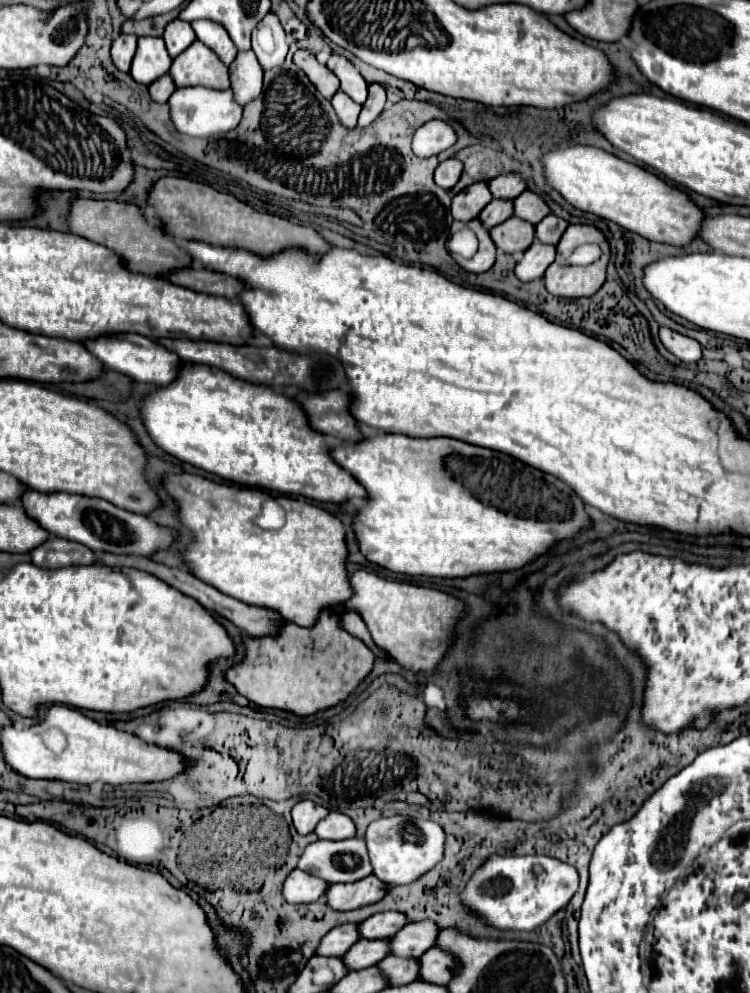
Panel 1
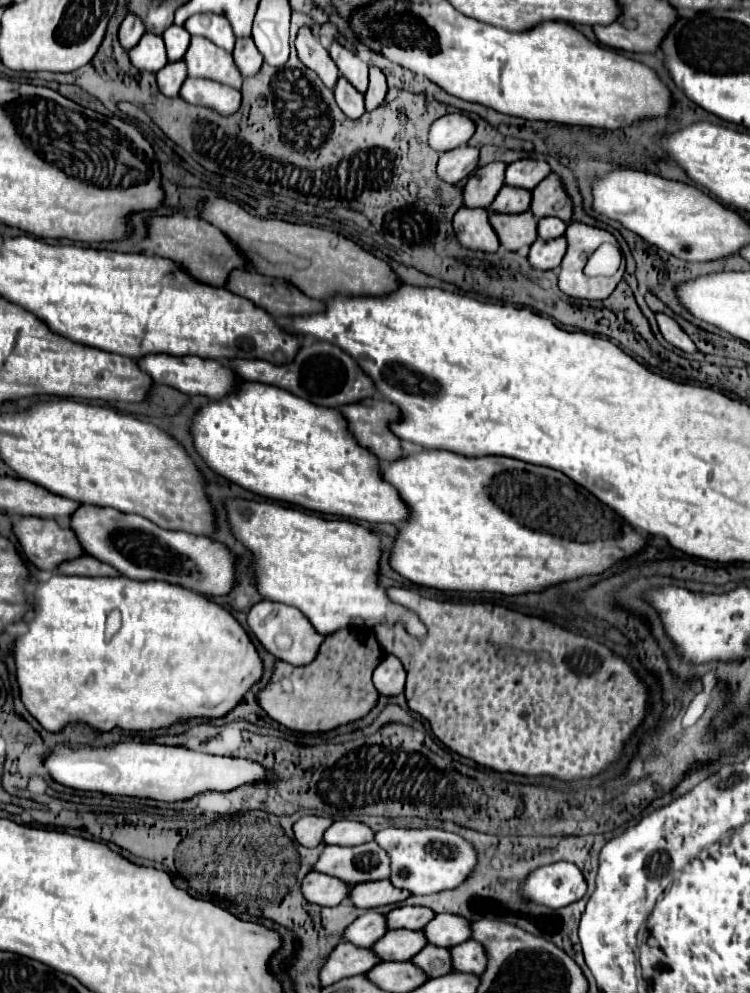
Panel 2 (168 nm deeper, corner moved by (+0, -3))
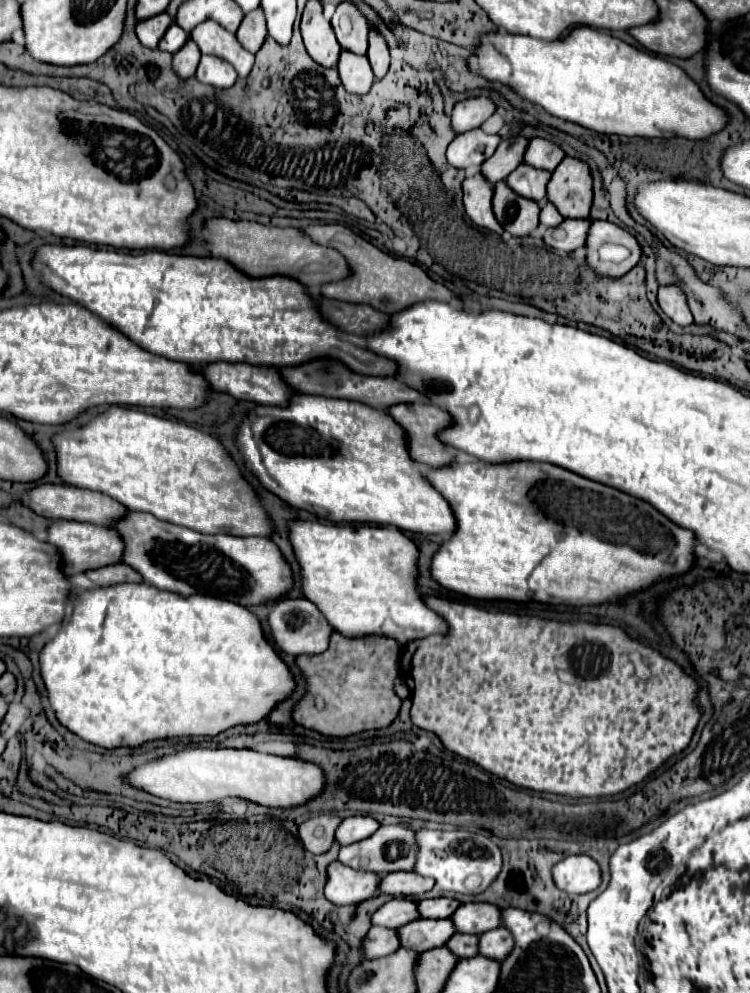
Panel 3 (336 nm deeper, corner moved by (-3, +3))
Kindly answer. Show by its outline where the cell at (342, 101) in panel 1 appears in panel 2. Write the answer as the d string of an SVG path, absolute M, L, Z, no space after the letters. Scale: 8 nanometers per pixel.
M344 77L338 79L334 93L336 93L338 107L344 111L346 117L350 117L350 119L362 117L362 113L366 111L364 109L364 93L358 93L358 89L354 89L350 85L350 81L346 81Z

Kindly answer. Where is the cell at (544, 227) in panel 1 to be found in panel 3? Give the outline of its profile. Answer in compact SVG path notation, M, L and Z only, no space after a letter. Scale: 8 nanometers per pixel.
M547 201L547 203L543 203L539 221L541 221L543 225L547 225L547 227L557 227L557 225L563 221L563 217L561 217L561 213Z

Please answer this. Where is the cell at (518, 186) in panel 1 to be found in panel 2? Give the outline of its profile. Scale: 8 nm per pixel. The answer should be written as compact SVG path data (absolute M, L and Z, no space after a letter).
M520 159L508 165L506 169L506 185L534 189L544 177L550 175L550 165L546 161L534 159Z

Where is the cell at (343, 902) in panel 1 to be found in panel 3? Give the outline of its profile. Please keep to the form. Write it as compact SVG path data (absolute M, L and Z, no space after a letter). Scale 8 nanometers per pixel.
M401 871L401 873L387 873L381 879L379 891L385 895L391 895L391 897L399 897L399 895L401 897L415 897L415 895L429 891L433 885L435 885L433 879L413 875L411 871L409 873Z

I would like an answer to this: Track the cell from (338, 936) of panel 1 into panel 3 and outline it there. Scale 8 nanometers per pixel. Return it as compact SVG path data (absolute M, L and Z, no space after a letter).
M391 899L373 913L371 923L379 925L379 927L387 927L387 929L397 929L397 927L401 927L401 925L413 921L413 919L419 919L417 907L415 907L413 901Z

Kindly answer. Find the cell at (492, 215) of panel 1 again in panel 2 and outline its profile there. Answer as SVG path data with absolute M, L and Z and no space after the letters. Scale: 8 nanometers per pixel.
M504 185L490 209L498 213L524 213L530 209L530 201L532 201L532 193L528 189Z

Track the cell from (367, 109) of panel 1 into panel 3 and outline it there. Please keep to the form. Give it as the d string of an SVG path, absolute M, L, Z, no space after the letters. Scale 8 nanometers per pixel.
M371 29L371 33L369 33L367 59L371 63L375 79L383 79L385 73L389 71L389 49L387 49L385 39L375 29Z

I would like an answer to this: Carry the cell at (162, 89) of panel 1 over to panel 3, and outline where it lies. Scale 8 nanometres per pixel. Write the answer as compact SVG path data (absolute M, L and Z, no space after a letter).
M189 39L189 43L185 43L185 47L181 51L177 51L173 55L173 71L179 79L189 79L195 75L197 65L199 65L199 47Z

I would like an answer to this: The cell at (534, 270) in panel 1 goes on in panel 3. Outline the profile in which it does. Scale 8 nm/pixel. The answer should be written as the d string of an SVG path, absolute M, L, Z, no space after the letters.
M565 219L561 225L545 231L543 241L547 247L561 251L575 251L585 245L585 231L589 227L589 219Z

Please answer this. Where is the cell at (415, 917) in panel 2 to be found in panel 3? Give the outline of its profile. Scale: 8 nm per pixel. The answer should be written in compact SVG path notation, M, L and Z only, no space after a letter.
M441 897L441 899L421 899L417 903L417 911L419 911L419 917L425 917L425 919L449 919L449 915L459 905L461 905L459 901L447 899L447 897Z

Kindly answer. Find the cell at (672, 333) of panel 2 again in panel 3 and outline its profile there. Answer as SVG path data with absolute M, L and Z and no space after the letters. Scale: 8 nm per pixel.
M661 287L657 301L659 301L661 311L667 317L671 317L677 325L687 327L693 323L693 315L685 303L685 295L681 295L681 291L677 291L677 287Z

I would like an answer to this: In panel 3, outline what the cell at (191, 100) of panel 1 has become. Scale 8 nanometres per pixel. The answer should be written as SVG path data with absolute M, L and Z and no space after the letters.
M203 55L197 67L195 79L199 83L205 83L217 89L229 89L235 85L237 73L233 71L233 67L229 67L229 63L223 63L221 59L213 59L211 55Z

